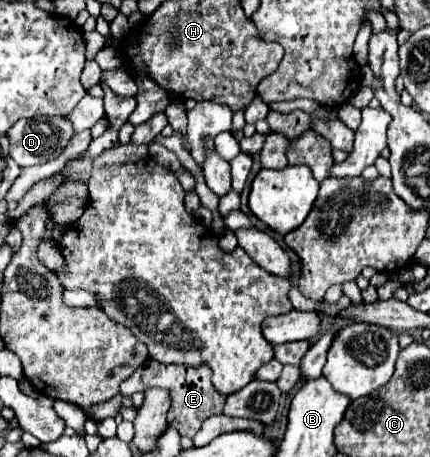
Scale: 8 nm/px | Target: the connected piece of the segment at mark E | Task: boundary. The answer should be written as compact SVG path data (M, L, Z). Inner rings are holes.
M152 358L148 362L144 362L144 366L140 366L140 370L136 370L136 374L132 374L130 378L126 378L120 384L120 394L130 396L134 392L146 392L148 388L154 388L154 386L170 390L172 406L168 412L168 424L172 428L176 428L180 432L180 436L188 436L188 438L192 438L200 430L200 426L206 418L222 412L224 398L226 398L212 386L212 370L208 364L200 364L200 366L160 364Z

